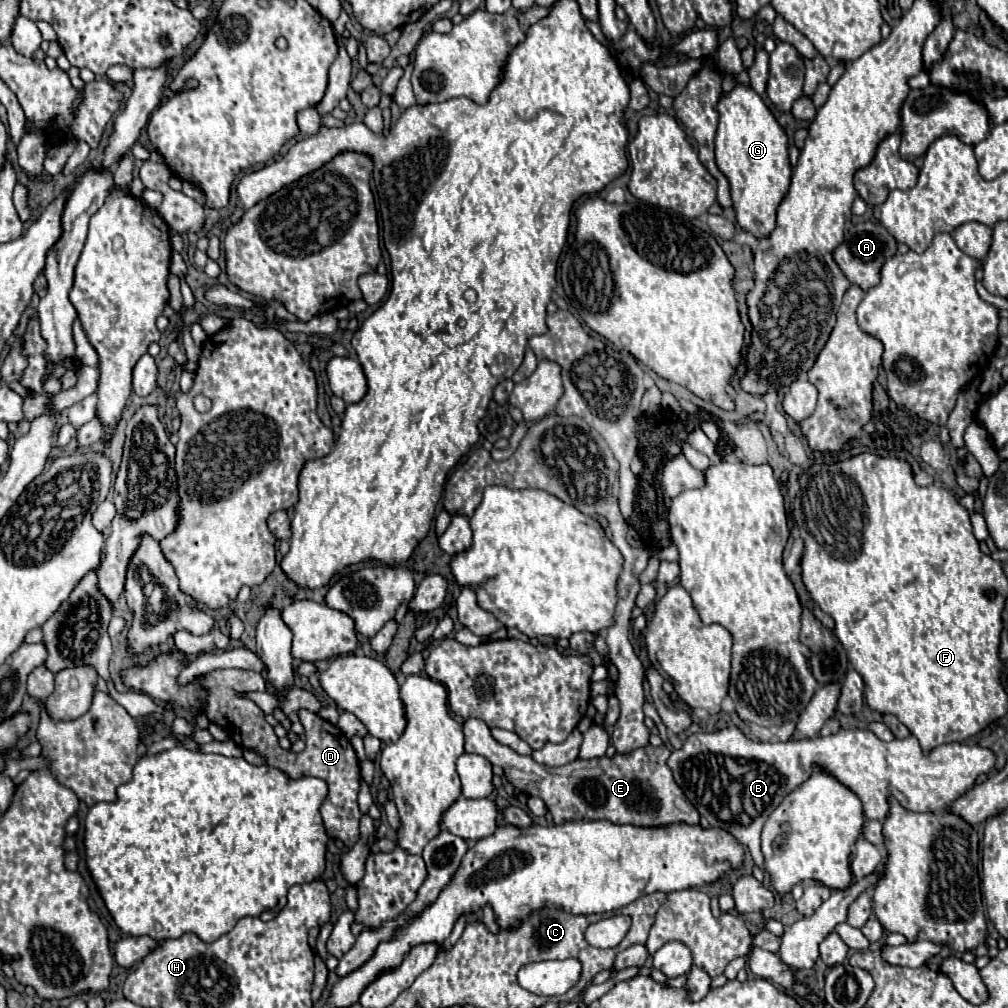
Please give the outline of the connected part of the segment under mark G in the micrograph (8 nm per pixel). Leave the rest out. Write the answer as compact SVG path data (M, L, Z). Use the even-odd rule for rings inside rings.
M736 84L732 92L724 94L718 102L718 112L720 112L720 124L716 132L716 164L722 170L722 174L730 182L732 190L732 202L736 210L736 220L738 224L762 240L762 236L770 236L776 224L776 210L782 198L788 192L790 186L790 176L792 176L792 166L788 160L788 136L772 116L770 108L764 104L764 100L748 86Z

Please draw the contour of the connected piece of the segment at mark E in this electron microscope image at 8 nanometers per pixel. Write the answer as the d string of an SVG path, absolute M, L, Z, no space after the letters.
M468 718L464 722L466 752L480 754L496 766L504 768L506 778L524 794L538 796L546 802L556 824L572 820L610 820L614 824L634 826L662 826L672 822L698 824L696 808L686 800L682 788L674 782L674 776L666 764L670 750L666 746L644 746L626 756L614 754L614 758L574 760L566 766L550 768L532 760L532 756L520 756L510 746L500 744L484 720Z

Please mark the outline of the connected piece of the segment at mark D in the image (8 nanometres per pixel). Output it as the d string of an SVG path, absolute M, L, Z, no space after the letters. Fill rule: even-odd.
M214 670L208 674L202 674L194 680L204 690L204 702L202 712L208 716L210 722L224 728L224 732L232 738L232 742L244 750L254 750L258 756L266 760L268 766L284 770L290 778L302 778L302 776L316 776L326 780L328 784L328 798L320 808L326 832L330 838L342 840L346 846L354 846L358 842L358 822L360 822L360 810L358 810L358 786L360 786L360 768L356 752L350 744L350 740L328 720L322 720L318 714L300 710L298 718L304 726L306 736L306 748L302 752L290 752L284 750L278 744L278 736L272 730L272 726L264 720L264 712L246 696L248 692L264 692L266 680L258 672L250 670Z

